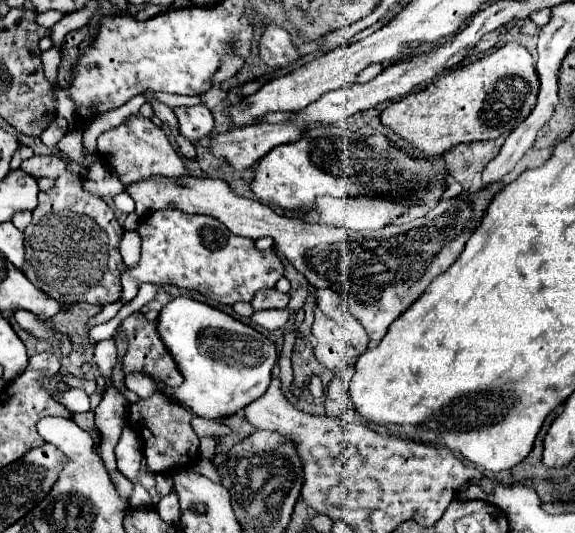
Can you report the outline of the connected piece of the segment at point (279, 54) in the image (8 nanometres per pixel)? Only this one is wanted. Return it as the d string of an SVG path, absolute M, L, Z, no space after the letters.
M270 23L260 39L260 57L266 65L274 69L286 69L300 59L298 49L292 43L292 37L282 27Z

